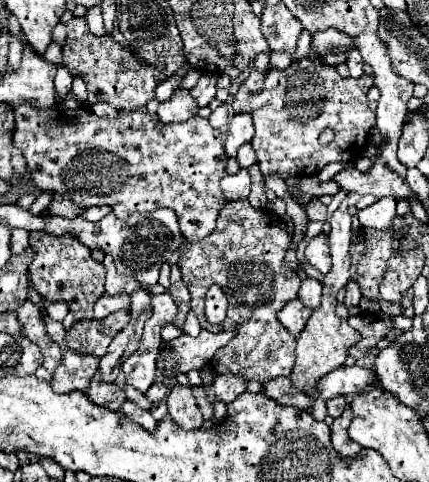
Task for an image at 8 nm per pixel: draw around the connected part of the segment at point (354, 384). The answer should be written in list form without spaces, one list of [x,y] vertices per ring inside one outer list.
[[[340,367],[316,383],[322,401],[330,401],[338,395],[354,395],[368,385],[374,385],[374,371],[366,367]]]

